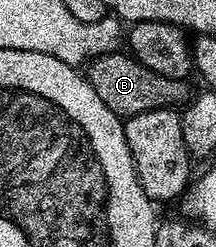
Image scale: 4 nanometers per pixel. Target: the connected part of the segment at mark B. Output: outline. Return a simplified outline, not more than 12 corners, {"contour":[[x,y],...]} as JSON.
{"contour":[[127,51],[106,53],[85,76],[120,119],[175,109],[189,97]]}

